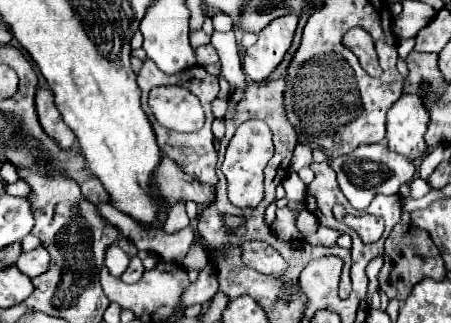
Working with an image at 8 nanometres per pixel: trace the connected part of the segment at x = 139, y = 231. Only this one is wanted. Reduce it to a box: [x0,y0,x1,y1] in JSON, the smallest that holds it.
[97,203,194,264]

